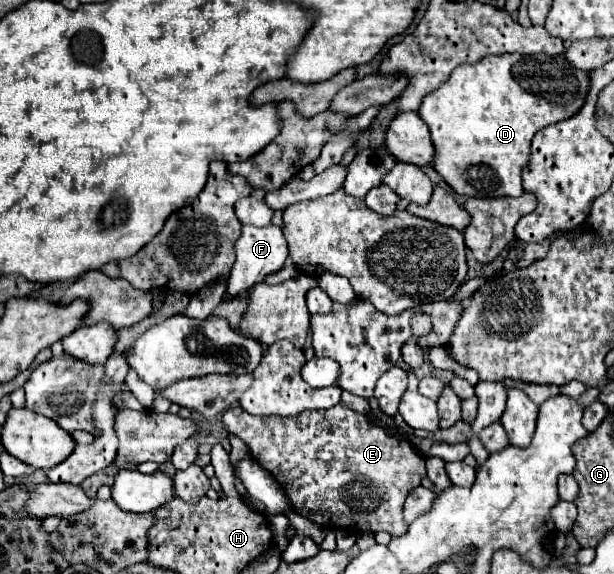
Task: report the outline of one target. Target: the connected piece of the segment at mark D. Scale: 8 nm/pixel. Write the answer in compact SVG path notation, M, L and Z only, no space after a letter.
M510 53L510 55L490 55L486 59L482 59L480 63L474 63L474 65L462 65L458 69L452 71L450 79L446 83L442 83L442 87L438 87L436 91L432 91L430 95L426 95L426 99L422 99L422 105L418 109L418 115L426 121L428 129L430 129L430 135L432 135L432 143L434 143L434 159L432 159L432 169L458 193L458 195L466 195L466 197L518 197L522 195L522 177L520 177L520 171L522 167L528 163L528 155L530 155L530 141L532 137L552 125L552 123L558 123L558 121L564 121L568 119L570 115L574 115L584 99L586 99L586 93L588 93L588 73L586 71L580 71L580 69L570 69L568 63L562 59L562 57L546 57L546 59L520 59L518 55Z

